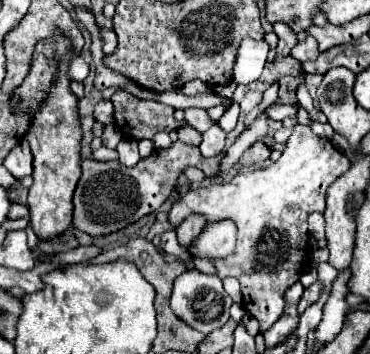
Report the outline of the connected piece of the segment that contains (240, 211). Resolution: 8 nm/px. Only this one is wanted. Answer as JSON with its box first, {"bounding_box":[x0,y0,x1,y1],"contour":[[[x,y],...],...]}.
{"bounding_box":[167,124,347,332],"contour":[[[297,124],[293,128],[293,134],[283,150],[283,156],[273,162],[269,168],[259,168],[253,172],[243,172],[235,176],[231,182],[215,182],[209,186],[199,186],[195,190],[189,190],[185,196],[181,196],[169,210],[167,220],[173,226],[179,226],[187,216],[199,214],[205,216],[207,224],[209,222],[221,222],[221,220],[233,220],[237,226],[237,248],[233,254],[221,260],[211,260],[217,276],[227,278],[235,276],[239,278],[241,284],[241,294],[243,294],[243,306],[245,310],[259,320],[261,330],[265,332],[269,326],[273,326],[283,314],[285,306],[285,290],[293,284],[299,282],[307,260],[307,242],[309,242],[309,232],[307,232],[307,216],[315,210],[323,212],[325,210],[325,192],[327,188],[347,172],[347,156],[341,152],[333,152],[333,144],[327,138],[321,138],[311,132],[309,126]]]}

